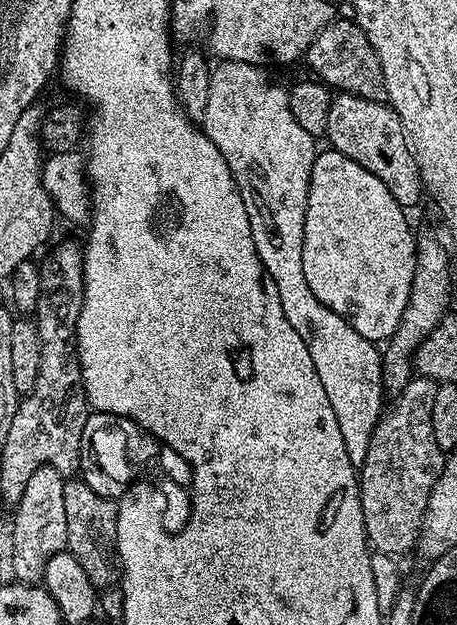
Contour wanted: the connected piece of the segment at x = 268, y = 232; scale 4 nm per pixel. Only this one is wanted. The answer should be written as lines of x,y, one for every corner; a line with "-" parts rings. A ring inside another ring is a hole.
218,61
211,73
203,129
215,148
223,152
223,160
227,160
231,168
235,184
247,206
251,236
255,240
259,260
263,260
267,272
275,280
275,288
279,288
279,300
283,304
287,321
291,328
295,328
295,332
299,332
299,336
303,336
303,344
307,344
307,352
311,352
311,364
315,364
315,372
319,372
319,380
327,392
327,400
331,400
331,409
335,411
335,420
339,420
347,456
360,460
368,456
369,445
373,438
375,442
383,417
381,397
386,397
387,391
381,375
382,351
371,340
359,336
359,332
355,332
355,328
351,328
351,324
347,324
347,320
343,320
339,312
331,312
331,308
322,304
315,292
311,292
303,276
303,228
307,216
311,168
317,159
319,146
299,125
299,120
295,120
289,103
289,90
276,86
265,74
268,73
262,67
246,62

